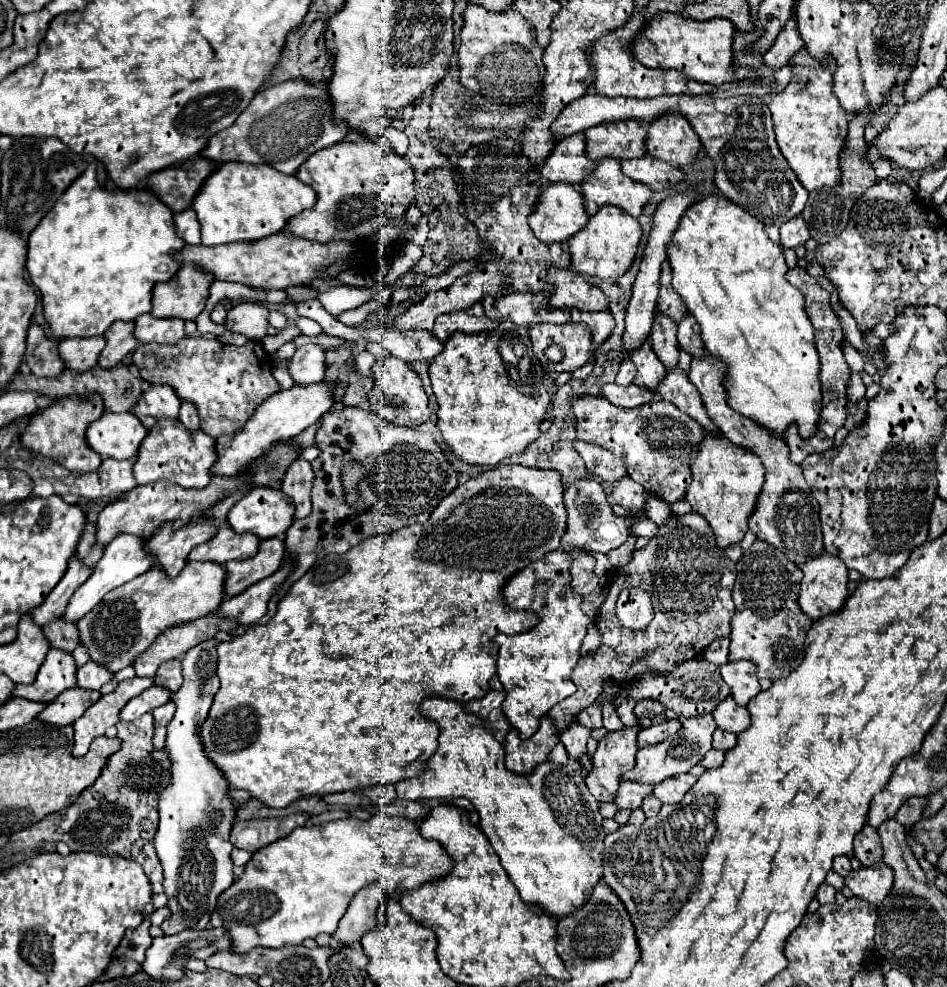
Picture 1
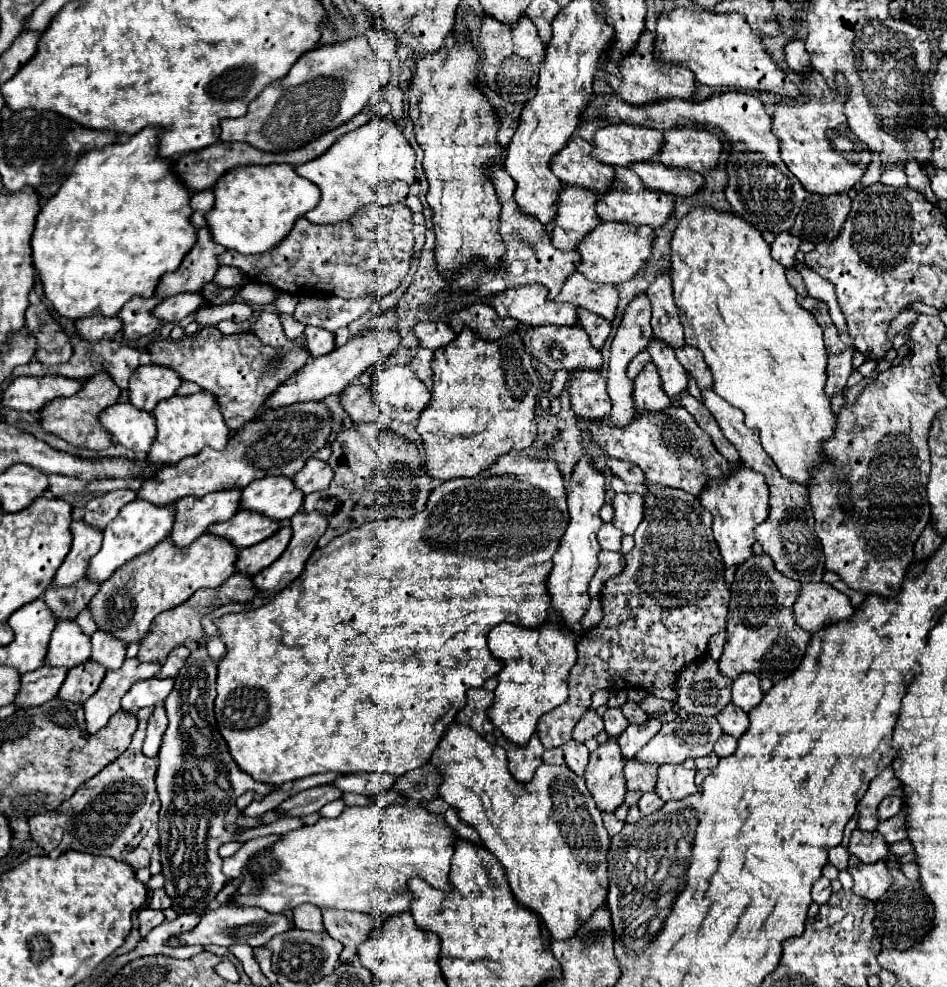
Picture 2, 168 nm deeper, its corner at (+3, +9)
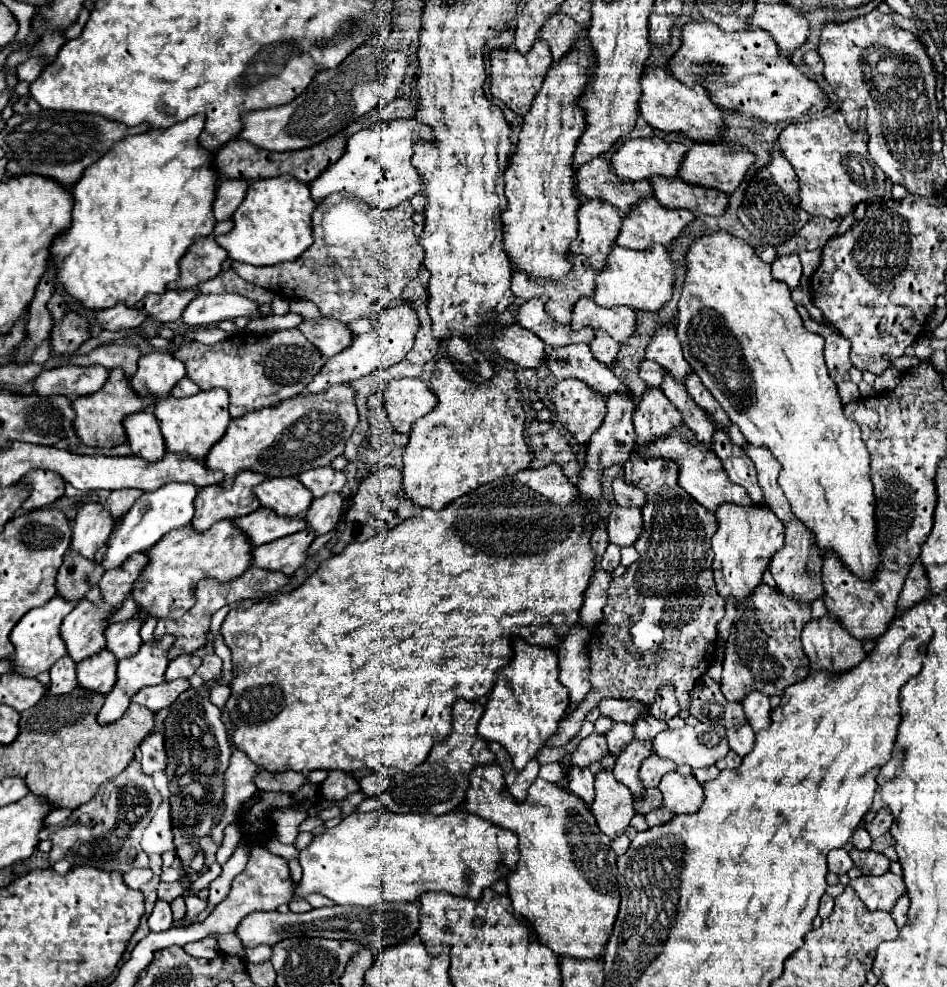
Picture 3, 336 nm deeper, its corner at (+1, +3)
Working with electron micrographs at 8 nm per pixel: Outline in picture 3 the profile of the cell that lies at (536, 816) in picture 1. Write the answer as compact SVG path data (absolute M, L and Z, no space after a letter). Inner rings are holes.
M484 764L470 772L470 788L462 808L470 814L478 814L498 828L516 832L520 840L520 860L514 868L504 870L502 878L508 884L508 896L512 900L514 912L532 924L538 940L558 956L600 956L618 914L620 892L616 884L616 854L610 848L610 838L598 828L590 806L560 784L552 784L542 778L534 780L534 786L530 786L528 798L524 802L514 802L510 792L506 792L502 768L498 764Z

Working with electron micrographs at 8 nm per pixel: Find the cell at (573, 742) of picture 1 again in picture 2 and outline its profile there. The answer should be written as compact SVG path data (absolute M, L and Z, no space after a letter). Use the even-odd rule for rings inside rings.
M568 740L562 750L564 750L564 762L566 762L566 766L574 774L584 776L584 770L586 770L586 764L588 764L588 748L584 744L580 744L580 742Z

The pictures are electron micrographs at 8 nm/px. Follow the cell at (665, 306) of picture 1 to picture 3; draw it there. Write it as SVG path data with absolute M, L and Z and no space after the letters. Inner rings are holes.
M672 322L656 326L646 346L646 358L658 362L676 380L684 380L684 376L690 372L690 364L682 354L682 344L676 338L676 328Z

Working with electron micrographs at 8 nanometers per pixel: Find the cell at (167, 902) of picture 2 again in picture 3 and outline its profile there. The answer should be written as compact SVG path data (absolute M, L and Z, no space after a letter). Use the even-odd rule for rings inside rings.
M176 880L172 884L164 884L164 882L158 884L158 898L164 900L164 902L172 902L174 898L178 898L182 894L184 894L184 890L182 890L180 880Z

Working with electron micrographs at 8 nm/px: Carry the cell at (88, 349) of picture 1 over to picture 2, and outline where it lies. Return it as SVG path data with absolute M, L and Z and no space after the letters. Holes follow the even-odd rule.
M82 318L76 322L80 336L88 342L98 342L102 338L114 338L122 330L122 320L116 318Z

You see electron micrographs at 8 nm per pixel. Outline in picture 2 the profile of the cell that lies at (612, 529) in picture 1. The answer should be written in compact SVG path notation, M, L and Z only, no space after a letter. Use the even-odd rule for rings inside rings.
M604 524L598 532L598 542L600 542L602 550L618 552L620 550L620 538L622 538L622 532L618 528L614 528L614 524Z

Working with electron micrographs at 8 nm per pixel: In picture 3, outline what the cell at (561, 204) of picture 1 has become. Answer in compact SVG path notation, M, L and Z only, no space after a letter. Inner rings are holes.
M586 200L578 208L578 246L570 244L572 254L586 256L592 270L602 270L606 256L616 242L622 214L604 200Z

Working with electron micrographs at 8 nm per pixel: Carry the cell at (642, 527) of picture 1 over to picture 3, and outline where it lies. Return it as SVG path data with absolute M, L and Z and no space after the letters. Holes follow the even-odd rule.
M618 504L612 506L606 526L608 526L608 538L612 544L632 546L642 532L640 508L636 508L636 506L626 508L626 506L618 506Z

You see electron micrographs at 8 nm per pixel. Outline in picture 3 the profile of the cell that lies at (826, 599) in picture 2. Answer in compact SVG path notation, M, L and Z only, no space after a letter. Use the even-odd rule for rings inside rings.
M832 614L810 620L802 630L802 644L810 658L810 670L842 672L854 668L866 656L860 640L838 624Z

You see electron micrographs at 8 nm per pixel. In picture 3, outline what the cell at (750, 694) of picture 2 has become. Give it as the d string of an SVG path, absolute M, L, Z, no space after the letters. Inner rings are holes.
M748 692L746 698L742 700L742 706L744 706L746 720L754 728L754 732L764 730L764 728L770 726L772 706L770 706L768 696L764 696L762 692Z

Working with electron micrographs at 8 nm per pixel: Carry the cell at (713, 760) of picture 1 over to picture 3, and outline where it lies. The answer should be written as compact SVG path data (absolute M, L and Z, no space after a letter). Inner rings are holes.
M710 766L710 768L702 768L702 770L692 770L692 774L694 774L694 778L700 782L700 784L704 784L706 780L712 780L712 778L716 778L718 776L718 768L716 766Z

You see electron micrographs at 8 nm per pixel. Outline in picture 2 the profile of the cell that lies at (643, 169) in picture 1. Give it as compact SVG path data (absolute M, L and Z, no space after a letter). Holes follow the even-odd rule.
M636 162L632 170L640 176L648 190L678 194L678 196L692 196L704 186L704 176L692 170L680 170L664 166L662 162Z

